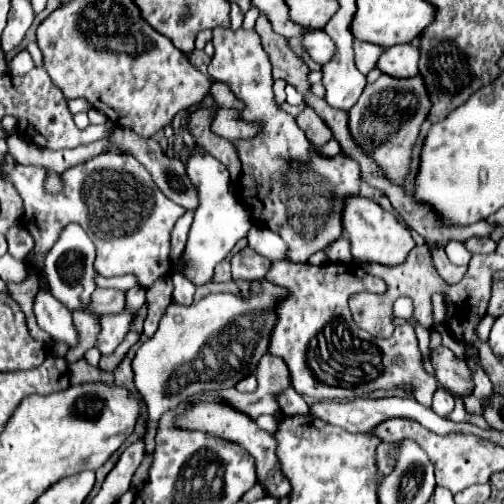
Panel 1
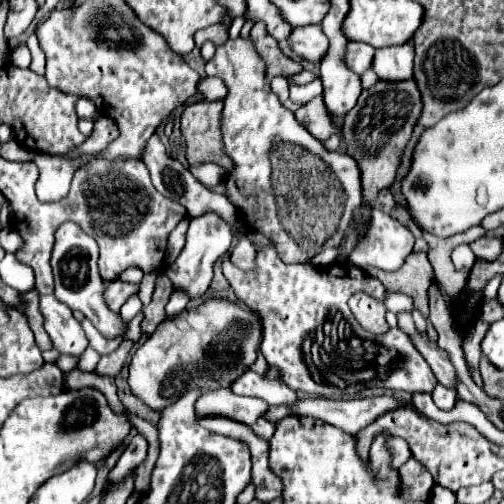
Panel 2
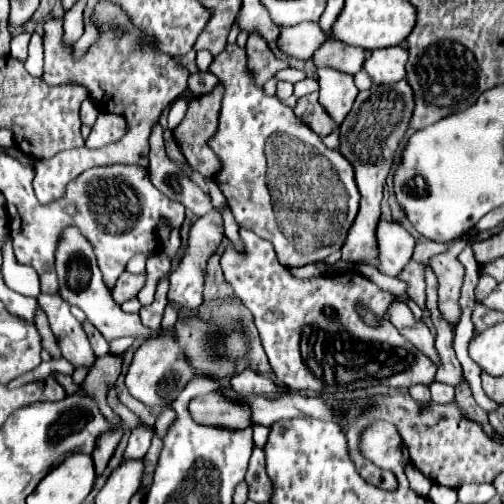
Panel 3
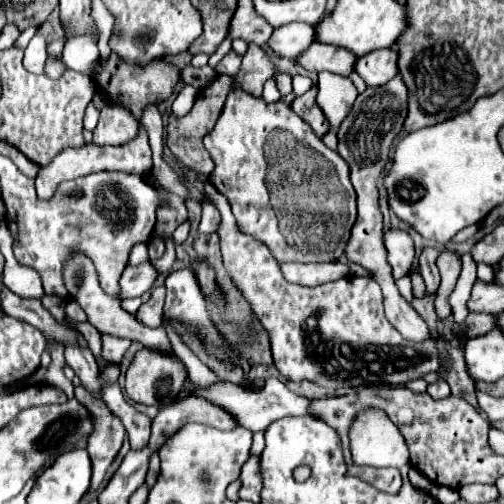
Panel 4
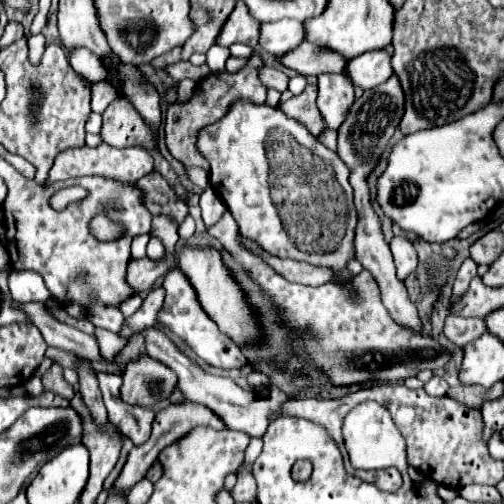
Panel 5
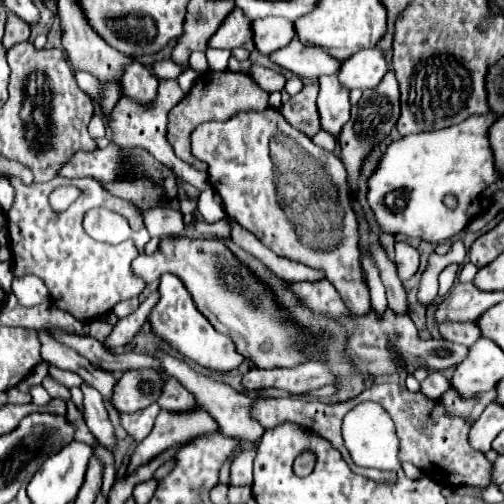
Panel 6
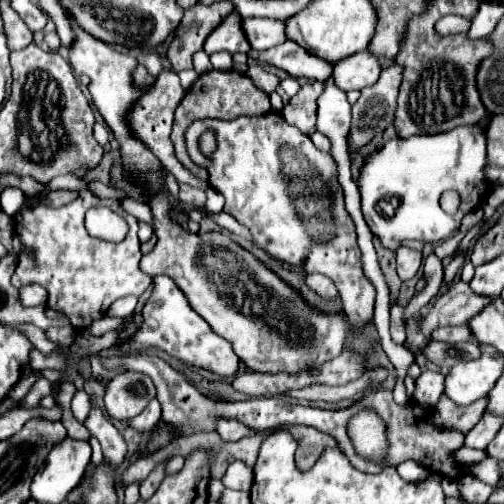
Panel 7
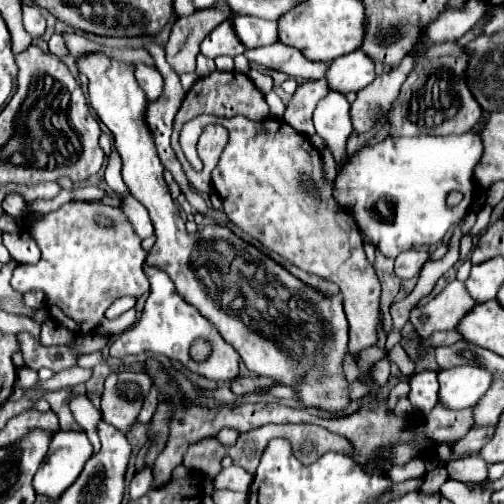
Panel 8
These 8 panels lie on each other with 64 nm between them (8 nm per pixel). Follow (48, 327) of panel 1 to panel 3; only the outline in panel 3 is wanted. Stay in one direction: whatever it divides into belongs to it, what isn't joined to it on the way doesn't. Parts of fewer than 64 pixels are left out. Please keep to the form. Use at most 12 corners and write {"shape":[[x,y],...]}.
{"shape":[[58,294],[38,304],[62,356],[74,366],[92,366],[94,352],[70,304]]}

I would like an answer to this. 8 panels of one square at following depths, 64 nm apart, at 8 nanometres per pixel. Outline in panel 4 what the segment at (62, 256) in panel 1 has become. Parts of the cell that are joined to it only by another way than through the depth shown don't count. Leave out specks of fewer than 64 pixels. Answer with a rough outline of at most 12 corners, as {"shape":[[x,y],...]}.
{"shape":[[74,252],[64,286],[100,332],[172,354],[164,326],[150,328],[108,296],[92,260]]}

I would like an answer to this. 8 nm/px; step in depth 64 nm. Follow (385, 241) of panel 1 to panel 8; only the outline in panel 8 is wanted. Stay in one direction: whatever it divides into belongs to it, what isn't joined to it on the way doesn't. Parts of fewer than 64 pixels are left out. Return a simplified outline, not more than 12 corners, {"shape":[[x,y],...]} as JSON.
{"shape":[[446,244],[432,253],[406,250],[396,258],[396,276],[414,278],[424,262],[439,260]]}

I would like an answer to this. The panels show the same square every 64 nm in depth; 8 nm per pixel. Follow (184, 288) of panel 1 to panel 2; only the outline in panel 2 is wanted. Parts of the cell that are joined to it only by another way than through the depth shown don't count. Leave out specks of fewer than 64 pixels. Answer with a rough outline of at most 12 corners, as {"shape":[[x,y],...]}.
{"shape":[[180,290],[170,296],[166,314],[182,312],[190,298]]}

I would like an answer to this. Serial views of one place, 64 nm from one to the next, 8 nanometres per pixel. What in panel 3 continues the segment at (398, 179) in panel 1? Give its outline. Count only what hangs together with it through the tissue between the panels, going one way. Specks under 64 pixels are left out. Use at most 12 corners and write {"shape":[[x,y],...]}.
{"shape":[[406,80],[358,94],[340,126],[360,212],[342,260],[376,262],[382,188],[414,112]]}

